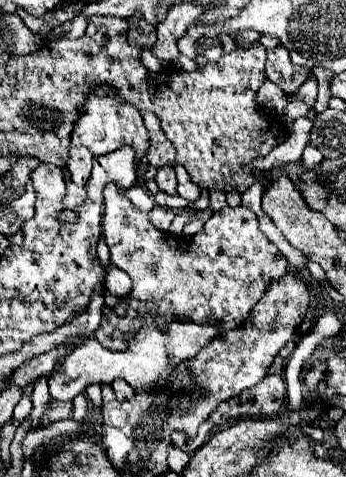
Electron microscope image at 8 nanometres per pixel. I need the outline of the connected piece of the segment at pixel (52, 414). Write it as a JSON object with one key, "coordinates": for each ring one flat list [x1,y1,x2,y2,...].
{"coordinates":[[51,402,49,410,45,412,45,416,41,418,41,424,43,426,49,426,57,420,65,420,65,418,71,418,71,410,73,410,73,404,71,402]]}

